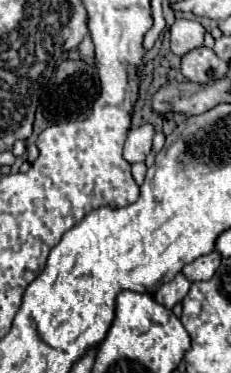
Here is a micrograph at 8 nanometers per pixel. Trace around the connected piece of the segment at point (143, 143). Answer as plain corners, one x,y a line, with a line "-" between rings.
143,125
143,127
137,127
137,129
129,131
125,147
123,147
123,157
127,159
127,163
135,165
135,163
145,161
145,157
151,151
153,135
155,135
155,131
153,131
151,125

